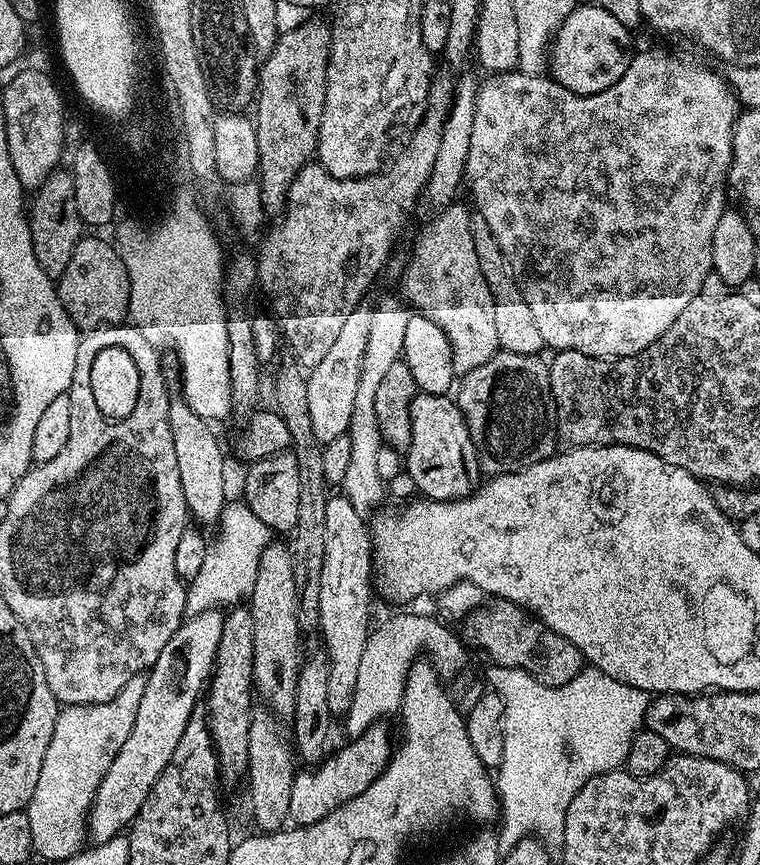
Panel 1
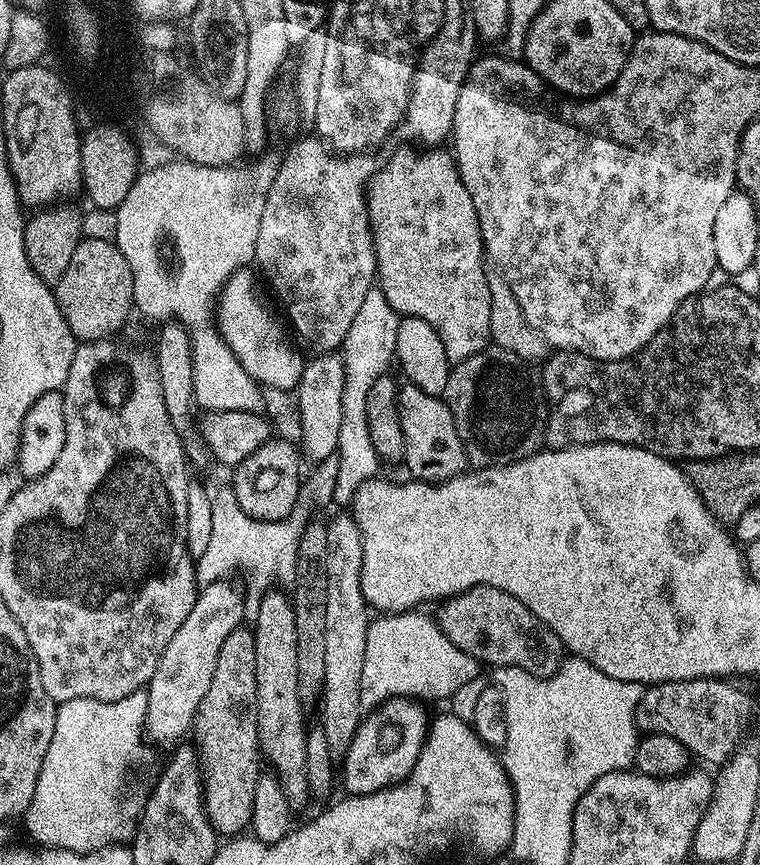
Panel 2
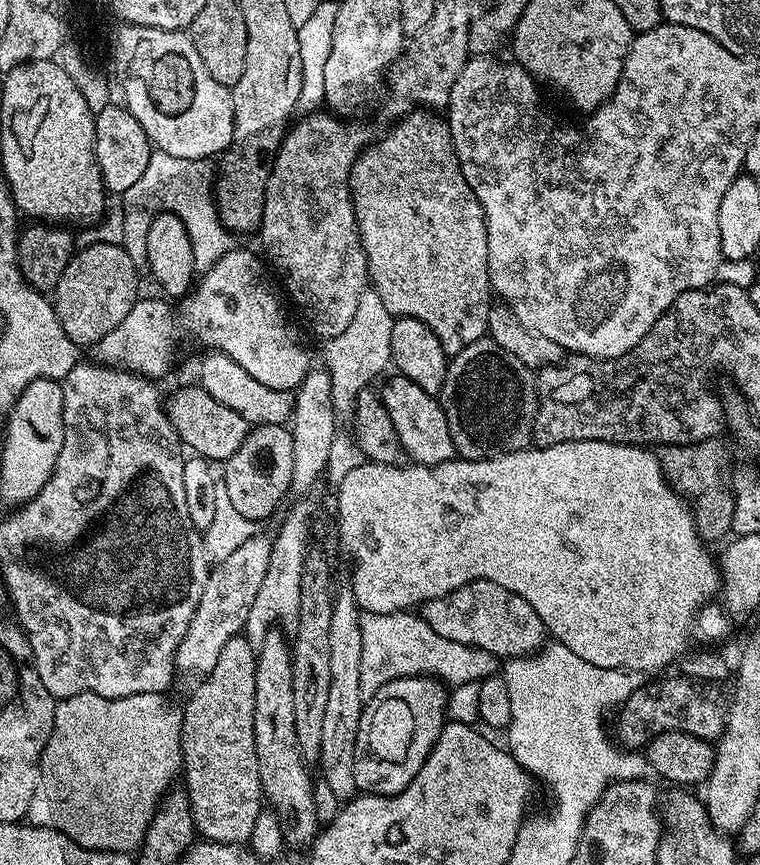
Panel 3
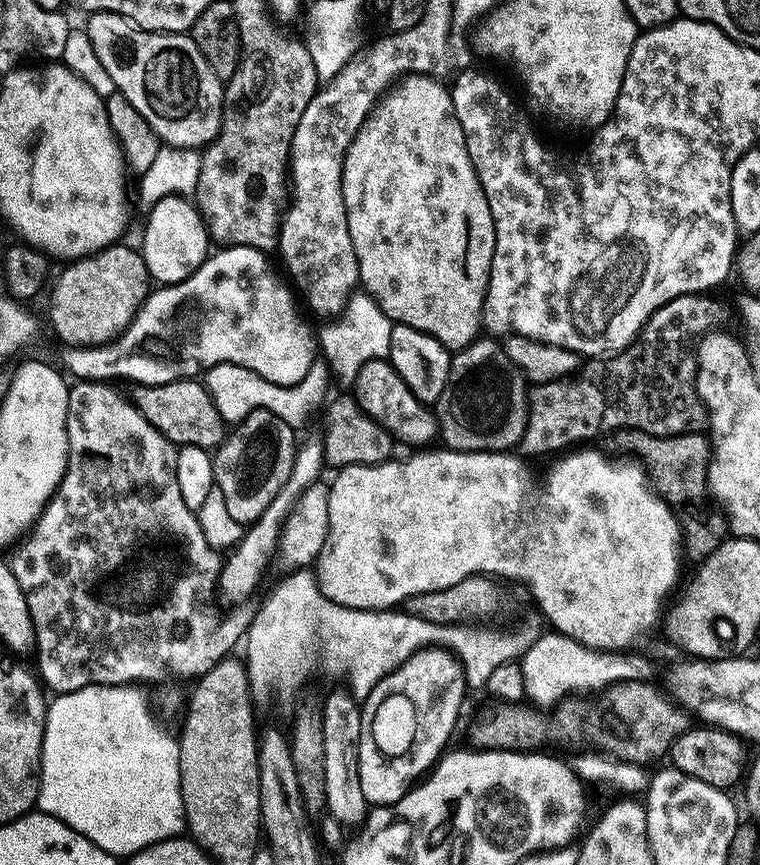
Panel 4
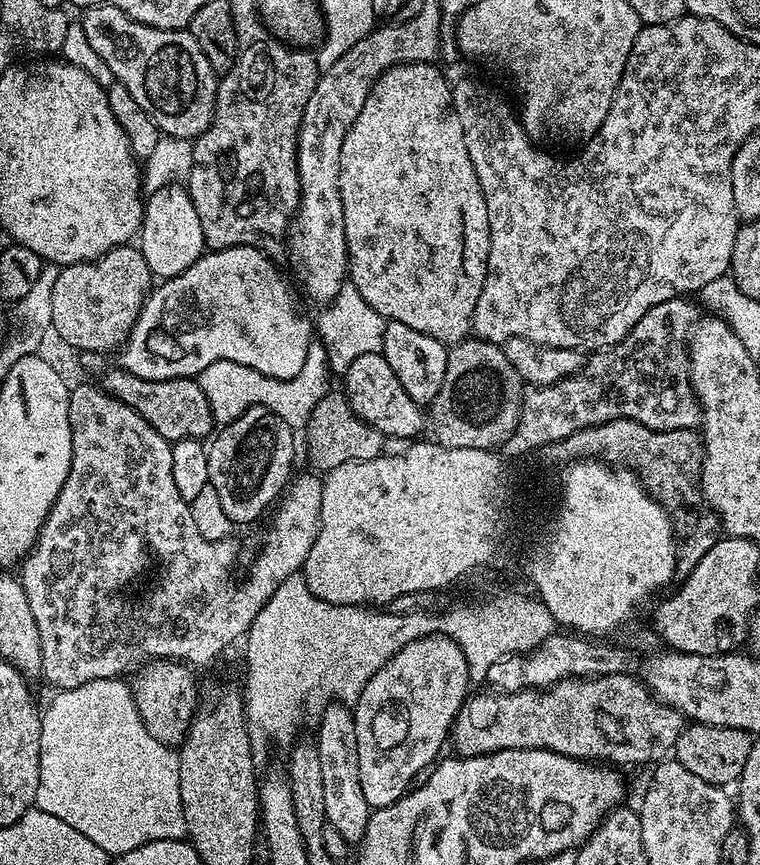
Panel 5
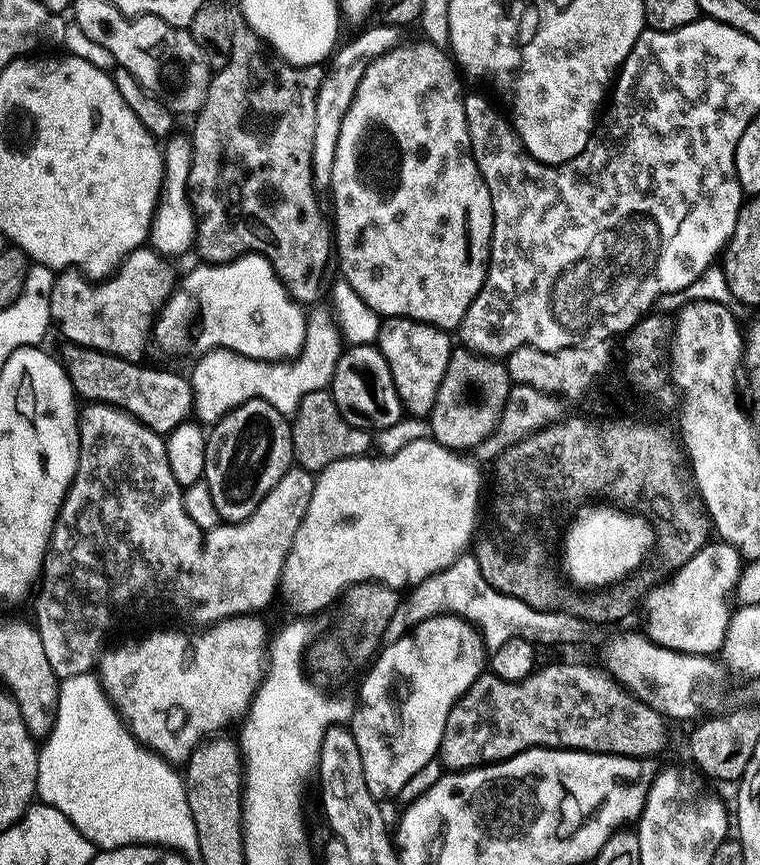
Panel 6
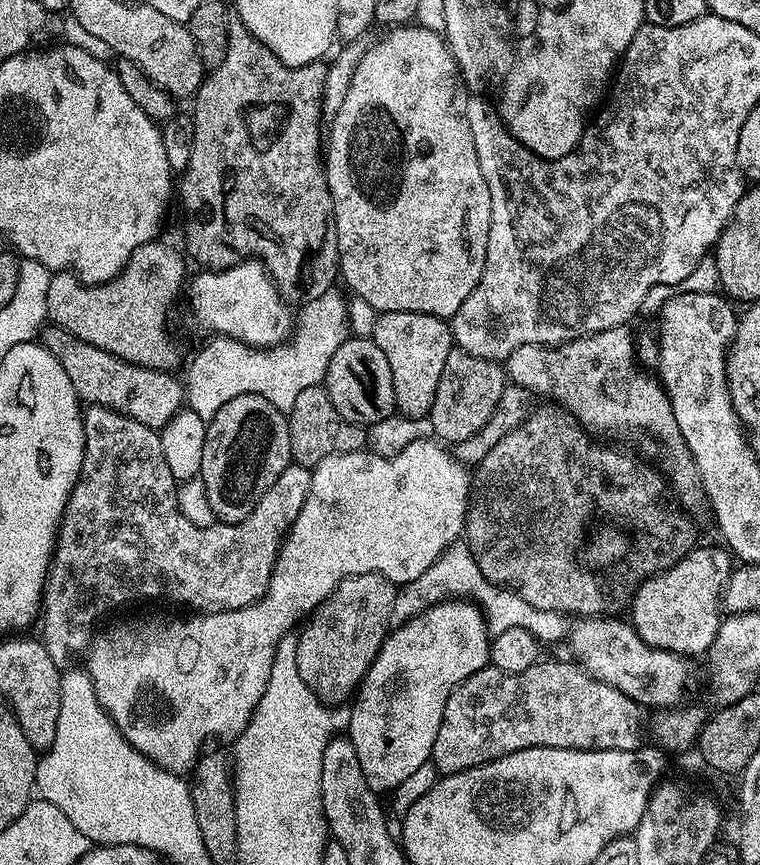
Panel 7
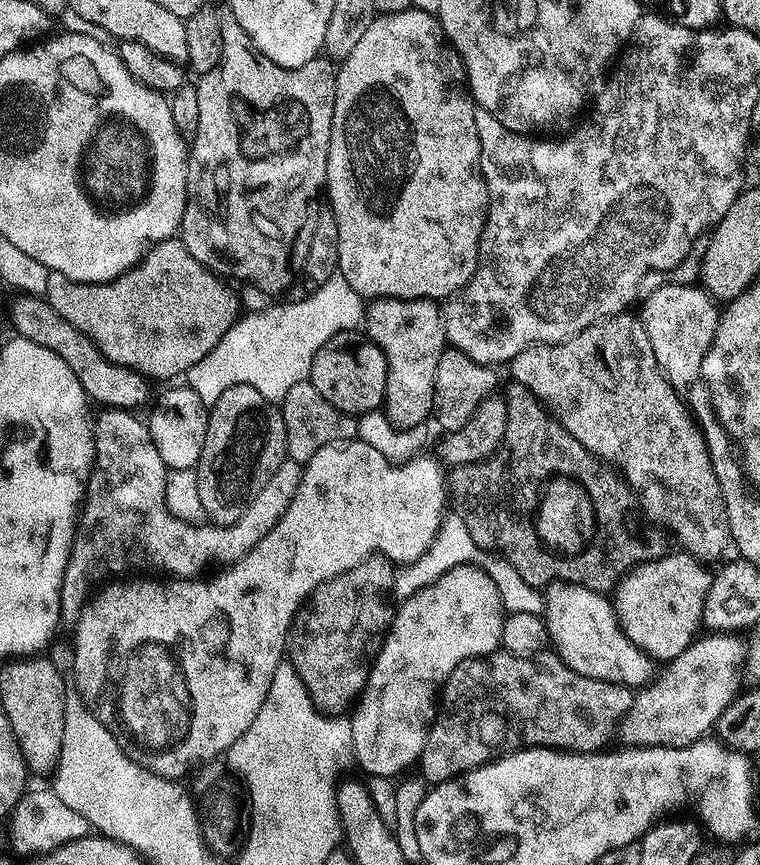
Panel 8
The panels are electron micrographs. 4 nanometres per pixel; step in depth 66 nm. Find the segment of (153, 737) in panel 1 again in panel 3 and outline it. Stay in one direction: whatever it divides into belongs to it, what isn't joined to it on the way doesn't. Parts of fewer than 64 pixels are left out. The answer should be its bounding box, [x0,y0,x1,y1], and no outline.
[176,534,274,678]

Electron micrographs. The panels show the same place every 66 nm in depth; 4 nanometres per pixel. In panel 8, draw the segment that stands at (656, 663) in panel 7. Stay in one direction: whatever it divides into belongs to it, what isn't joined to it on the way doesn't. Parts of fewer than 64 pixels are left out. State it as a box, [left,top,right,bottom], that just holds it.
[543,583,654,690]

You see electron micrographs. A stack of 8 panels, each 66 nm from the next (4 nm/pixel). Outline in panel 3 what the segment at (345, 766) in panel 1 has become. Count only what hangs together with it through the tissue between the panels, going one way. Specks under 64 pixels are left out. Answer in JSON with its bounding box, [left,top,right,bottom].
[354,675,449,796]

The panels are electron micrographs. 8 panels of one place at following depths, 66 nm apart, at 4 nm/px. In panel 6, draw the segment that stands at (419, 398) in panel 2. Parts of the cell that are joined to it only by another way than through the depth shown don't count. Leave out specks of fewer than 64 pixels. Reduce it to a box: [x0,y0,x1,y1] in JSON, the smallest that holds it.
[330,344,406,430]

